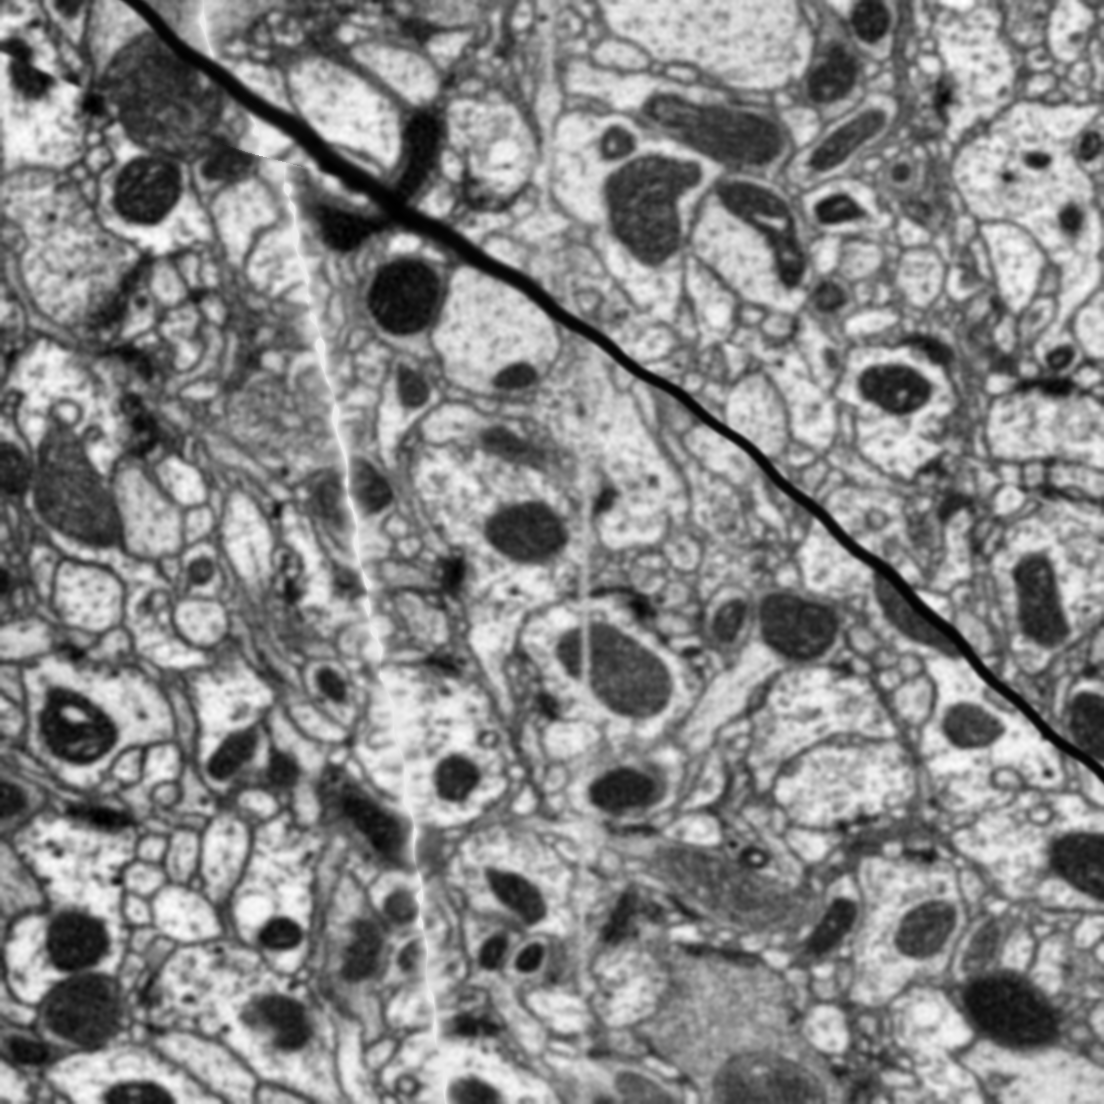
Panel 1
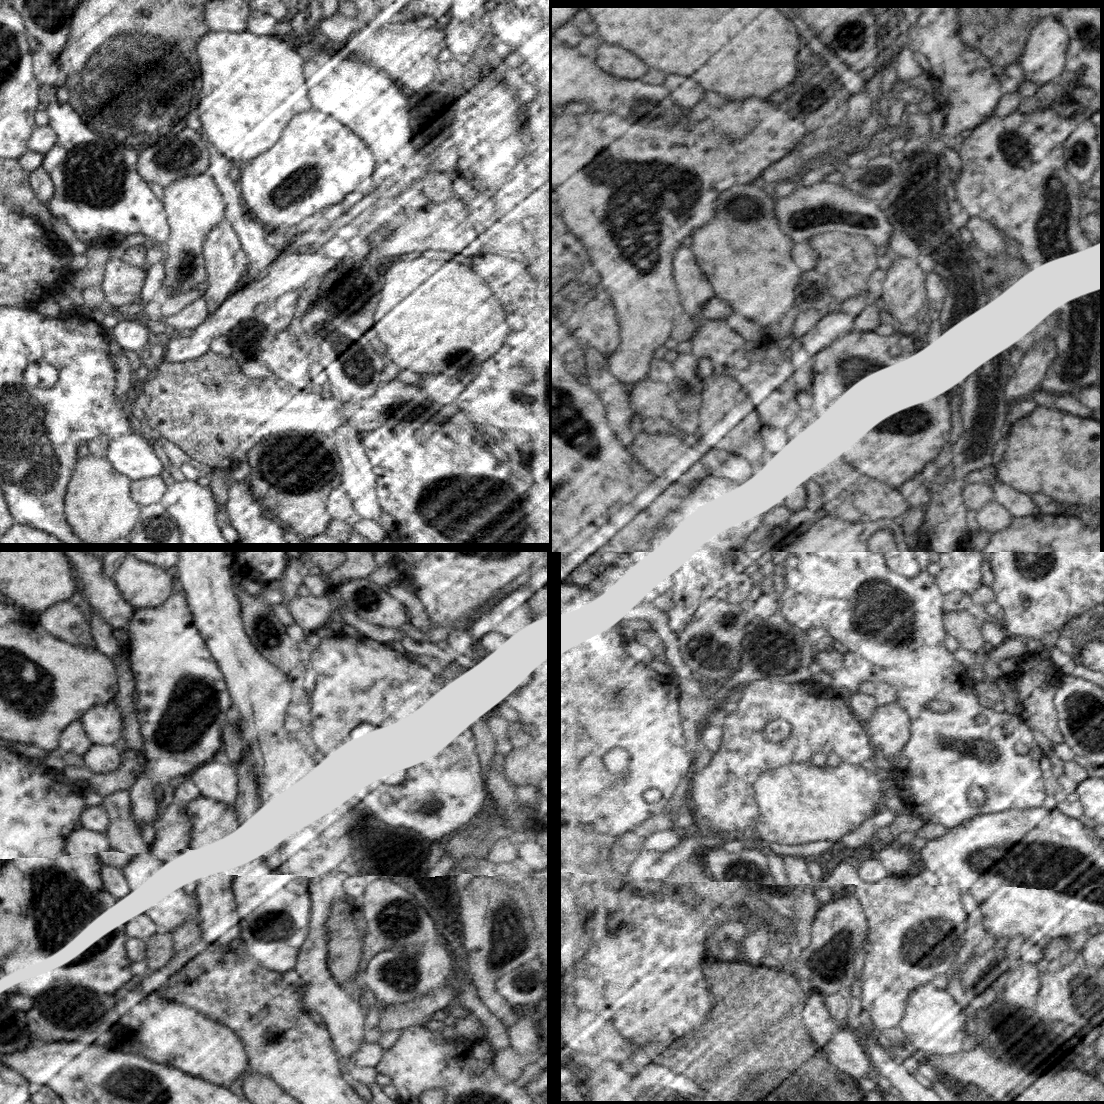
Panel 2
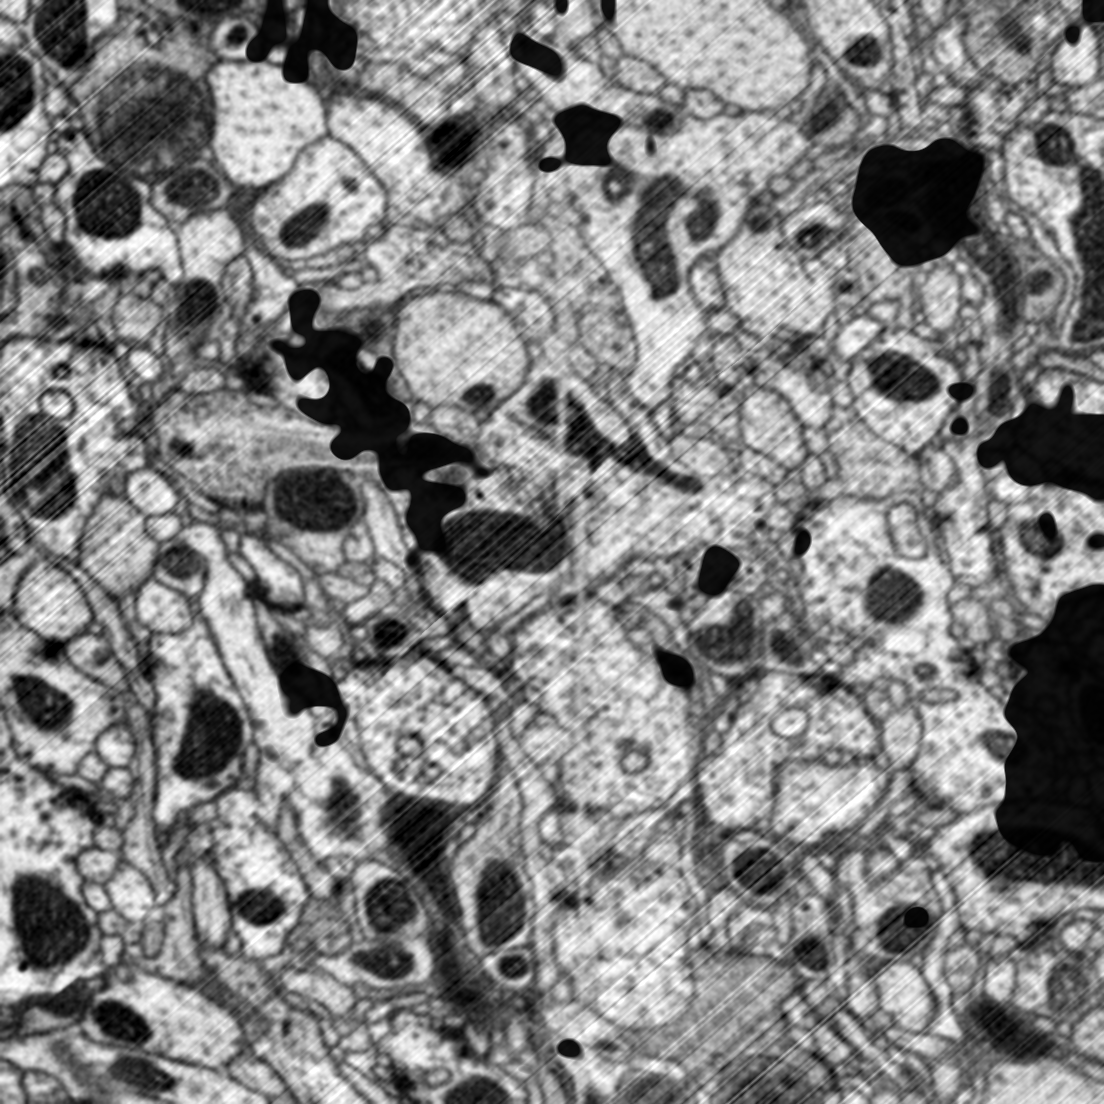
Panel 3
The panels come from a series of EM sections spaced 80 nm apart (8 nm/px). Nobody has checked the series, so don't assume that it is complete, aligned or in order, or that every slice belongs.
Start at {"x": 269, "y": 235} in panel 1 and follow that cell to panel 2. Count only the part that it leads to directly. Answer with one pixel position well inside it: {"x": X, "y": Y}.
{"x": 225, "y": 261}

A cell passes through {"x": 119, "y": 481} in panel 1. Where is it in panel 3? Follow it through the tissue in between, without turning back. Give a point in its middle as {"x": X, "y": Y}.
{"x": 114, "y": 551}

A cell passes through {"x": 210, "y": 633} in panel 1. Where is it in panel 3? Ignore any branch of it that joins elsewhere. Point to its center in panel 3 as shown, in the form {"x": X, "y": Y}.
{"x": 158, "y": 609}

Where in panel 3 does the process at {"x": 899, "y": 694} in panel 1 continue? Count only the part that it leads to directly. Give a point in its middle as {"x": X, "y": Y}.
{"x": 901, "y": 732}

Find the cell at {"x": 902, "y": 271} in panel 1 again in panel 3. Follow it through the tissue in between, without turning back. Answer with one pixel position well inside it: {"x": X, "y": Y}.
{"x": 943, "y": 299}

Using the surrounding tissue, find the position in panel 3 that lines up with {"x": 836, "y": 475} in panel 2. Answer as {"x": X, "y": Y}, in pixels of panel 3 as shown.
{"x": 854, "y": 443}

